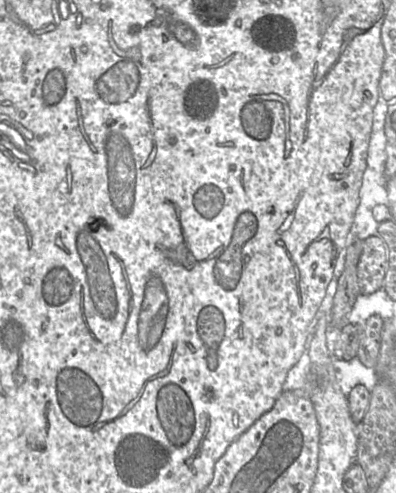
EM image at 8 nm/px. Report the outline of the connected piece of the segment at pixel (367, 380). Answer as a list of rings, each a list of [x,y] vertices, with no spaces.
[[[357,356],[349,361],[333,360],[333,367],[336,381],[346,397],[356,385],[363,385],[371,392],[379,380],[375,367],[365,367]]]

